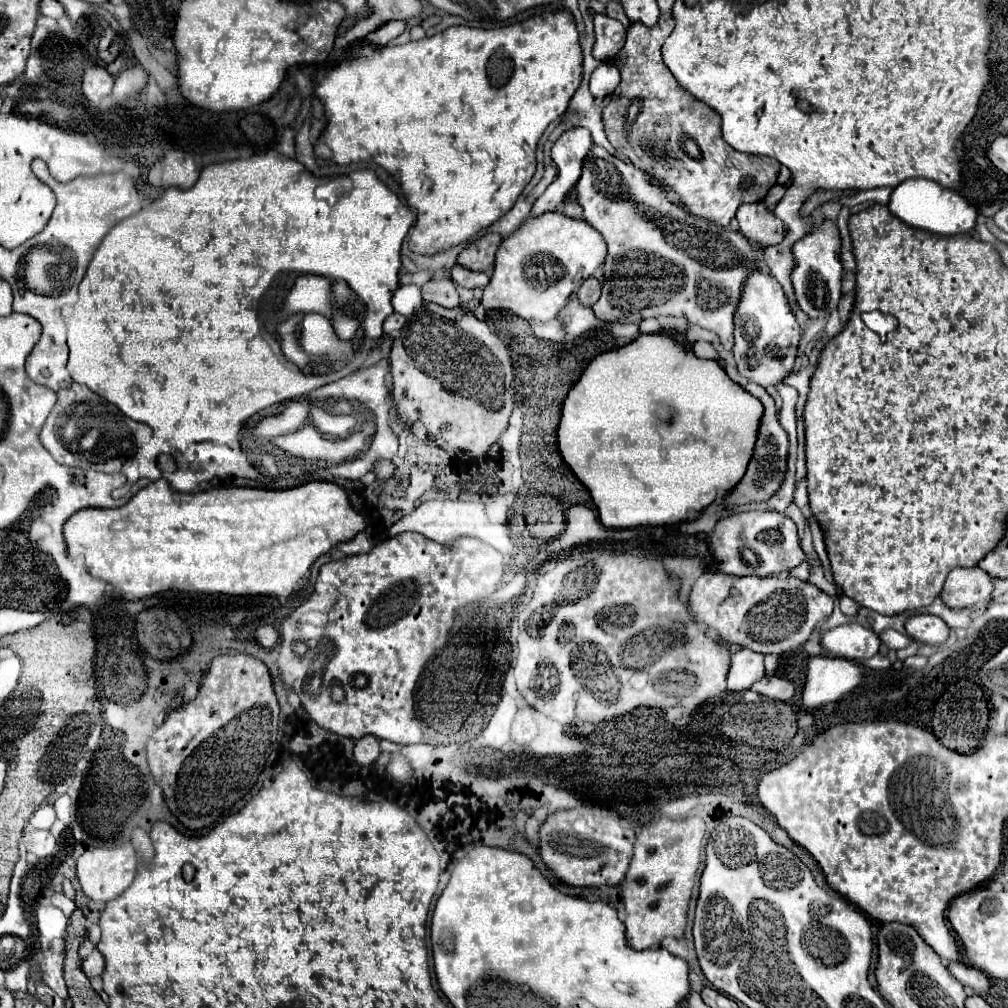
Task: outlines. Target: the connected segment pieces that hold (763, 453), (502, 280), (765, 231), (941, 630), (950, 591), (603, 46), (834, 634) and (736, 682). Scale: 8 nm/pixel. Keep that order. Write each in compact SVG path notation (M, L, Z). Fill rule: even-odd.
M753 384L753 386L747 386L747 392L751 392L753 396L757 396L763 406L765 406L765 414L763 414L763 424L759 428L759 436L757 436L757 444L755 444L755 454L749 462L749 468L743 476L743 480L739 482L739 486L733 488L733 492L727 496L729 500L729 508L731 510L737 510L739 506L743 504L753 504L753 502L763 502L767 500L769 496L773 496L775 490L779 490L779 484L783 480L783 472L787 470L787 450L789 450L789 440L787 440L787 434L781 430L781 424L777 420L777 408L775 408L775 402L773 398L767 394L765 388Z
M545 212L543 216L527 218L509 238L503 240L503 244L501 244L499 250L497 250L493 274L491 274L491 278L489 278L489 284L487 284L485 290L483 290L483 292L485 292L485 308L489 308L489 310L499 310L499 308L501 308L501 310L509 310L509 312L513 312L515 316L557 316L559 310L567 306L569 298L577 294L577 290L579 290L579 280L581 280L581 284L583 284L583 280L585 280L587 276L591 276L591 274L603 264L605 256L607 256L607 250L605 250L605 240L603 240L603 236L599 236L599 232L595 232L595 228L591 228L585 220L575 220L575 218L569 218L569 216L559 214L559 212Z
M763 202L743 204L743 208L737 212L737 220L743 236L761 248L775 246L785 238L783 222L773 212L769 212Z
M931 614L911 616L905 622L905 630L911 640L917 640L929 646L941 646L949 638L949 626L941 618Z
M955 568L949 572L945 580L945 592L941 592L941 598L951 608L967 608L971 604L979 604L991 598L993 592L993 578L973 568Z
M591 14L593 26L595 26L595 48L593 54L599 60L611 60L625 44L625 26L609 18L607 14Z
M857 622L831 628L823 632L819 640L829 656L839 656L839 658L857 660L857 662L875 656L881 646L879 636Z
M737 650L731 656L731 668L727 674L727 686L729 690L747 690L753 682L761 680L765 676L765 664L763 654L757 654L753 650Z

